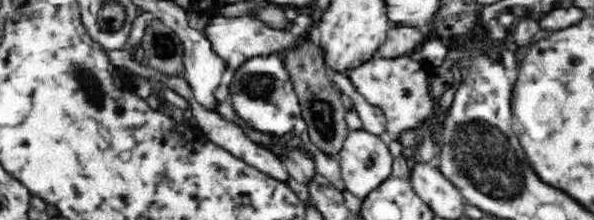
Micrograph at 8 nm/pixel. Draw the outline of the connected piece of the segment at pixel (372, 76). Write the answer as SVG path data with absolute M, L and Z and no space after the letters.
M410 55L397 59L383 59L376 56L366 63L352 68L346 75L356 91L370 105L379 107L386 114L386 138L396 140L398 133L406 127L418 126L426 119L426 115L437 105L427 94L427 67L423 63L412 61Z

